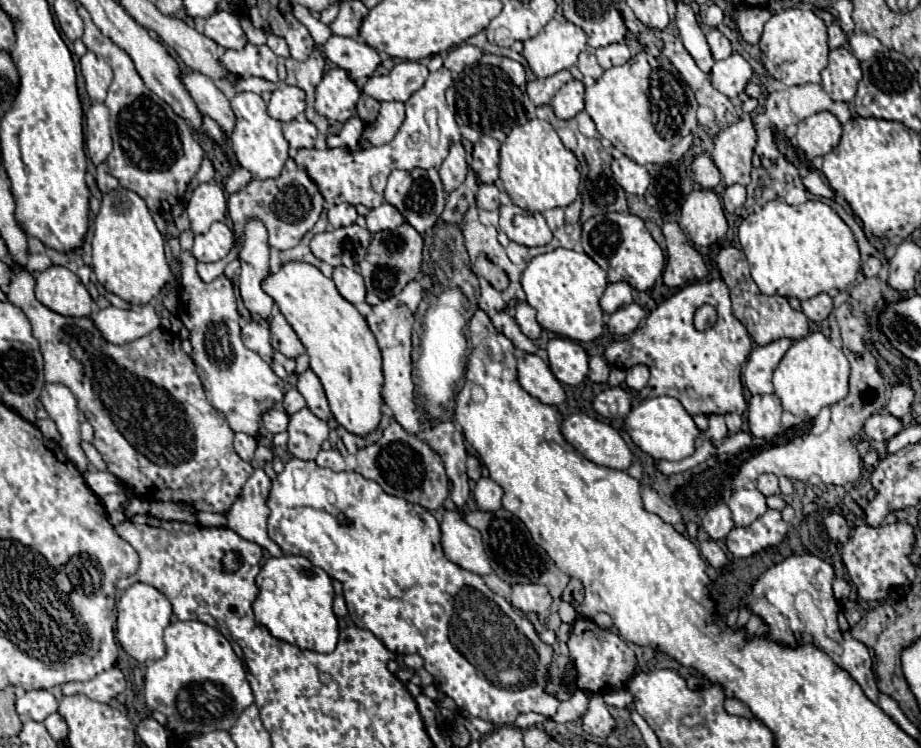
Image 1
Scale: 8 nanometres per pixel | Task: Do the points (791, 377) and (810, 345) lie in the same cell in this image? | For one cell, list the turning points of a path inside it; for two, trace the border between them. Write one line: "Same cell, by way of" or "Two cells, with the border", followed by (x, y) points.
Same cell, by way of (816, 368)

